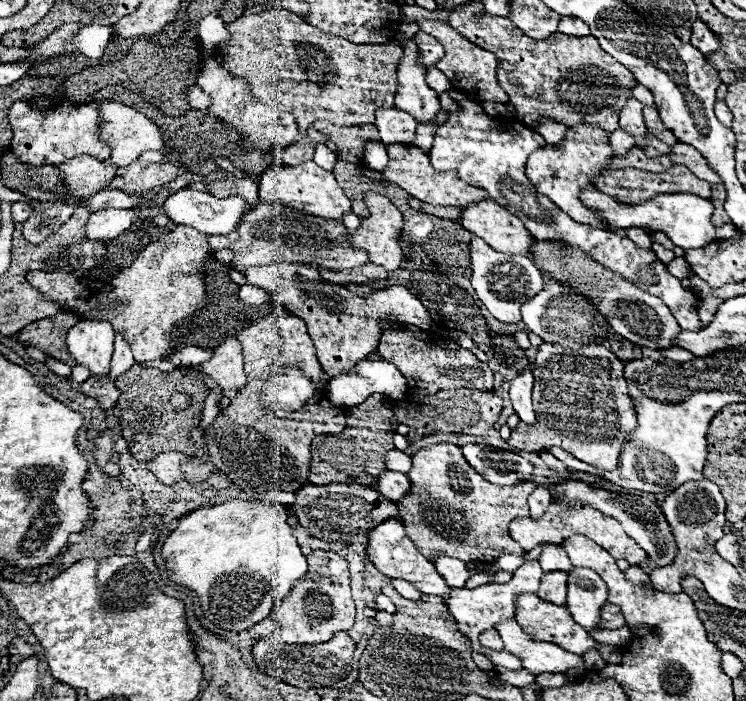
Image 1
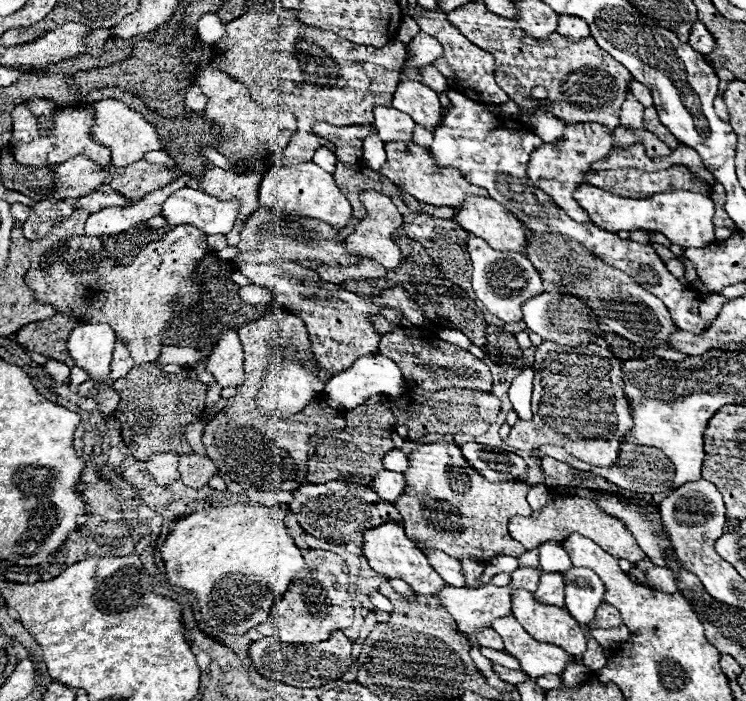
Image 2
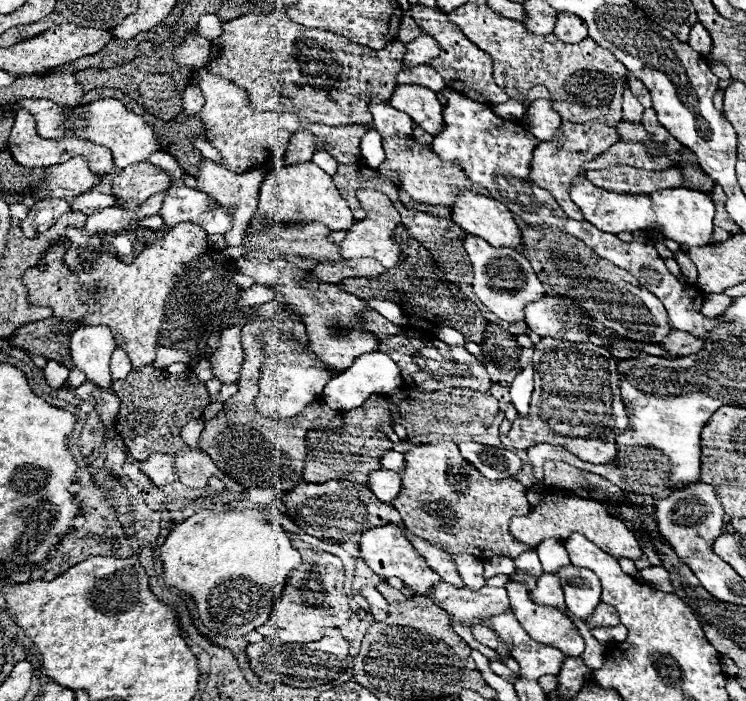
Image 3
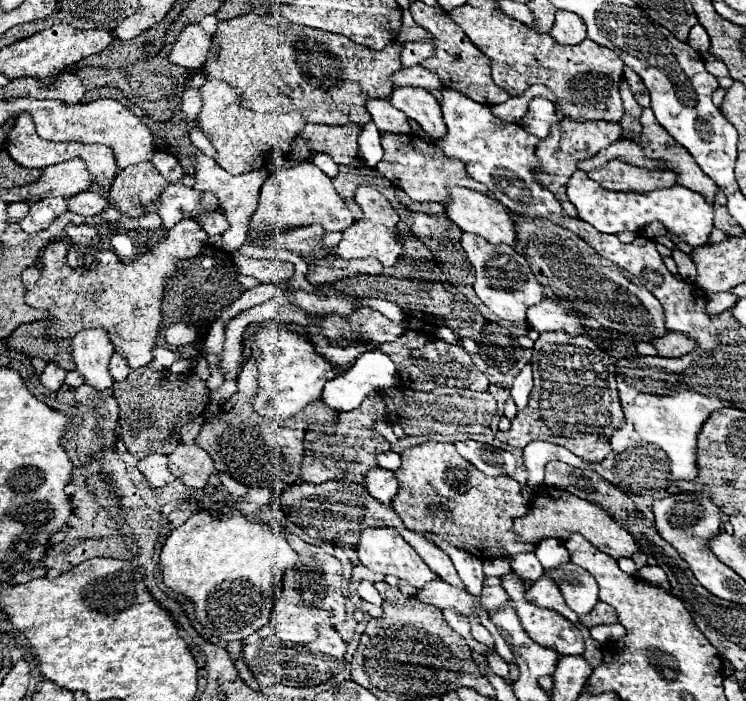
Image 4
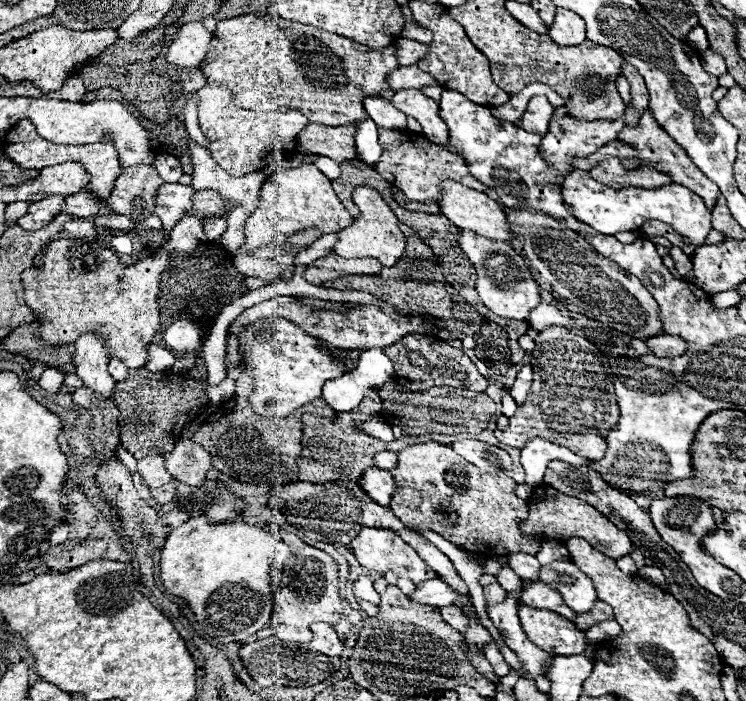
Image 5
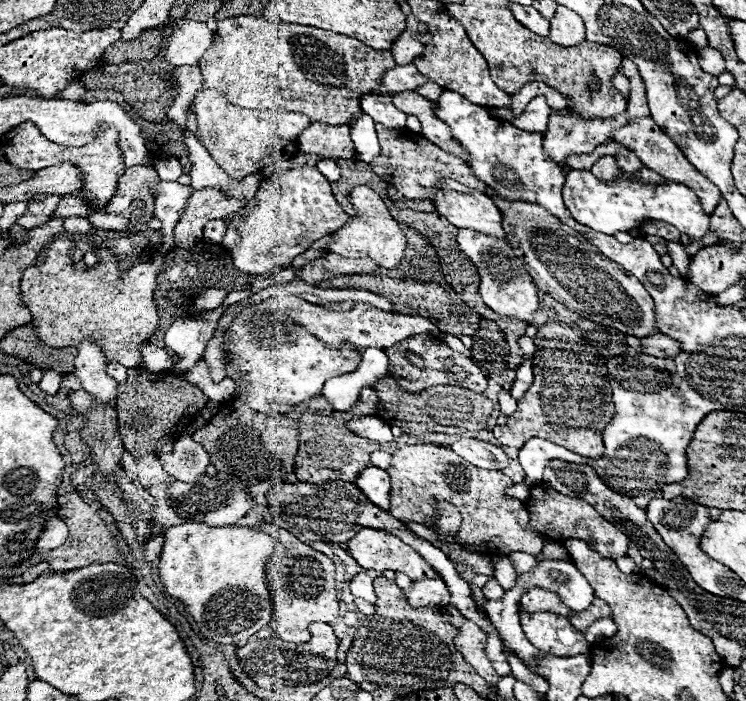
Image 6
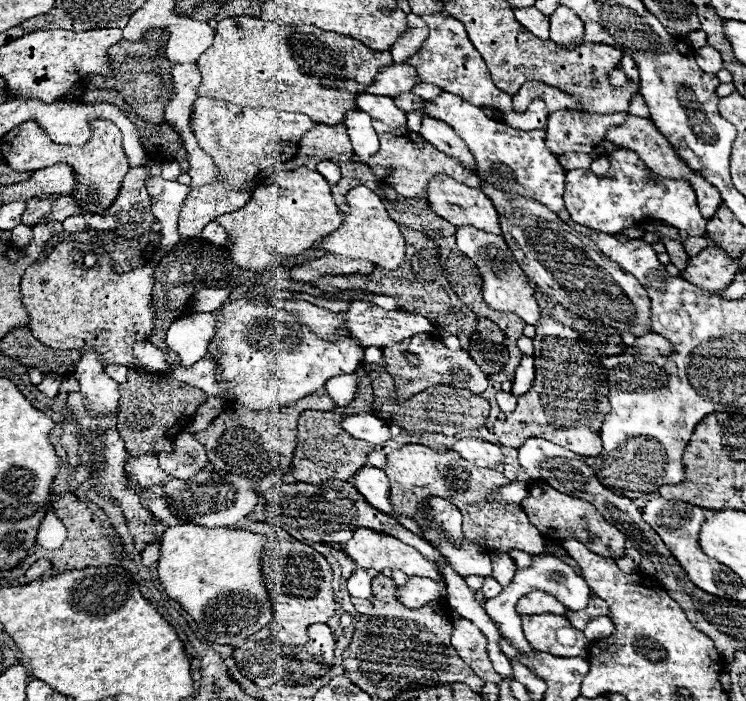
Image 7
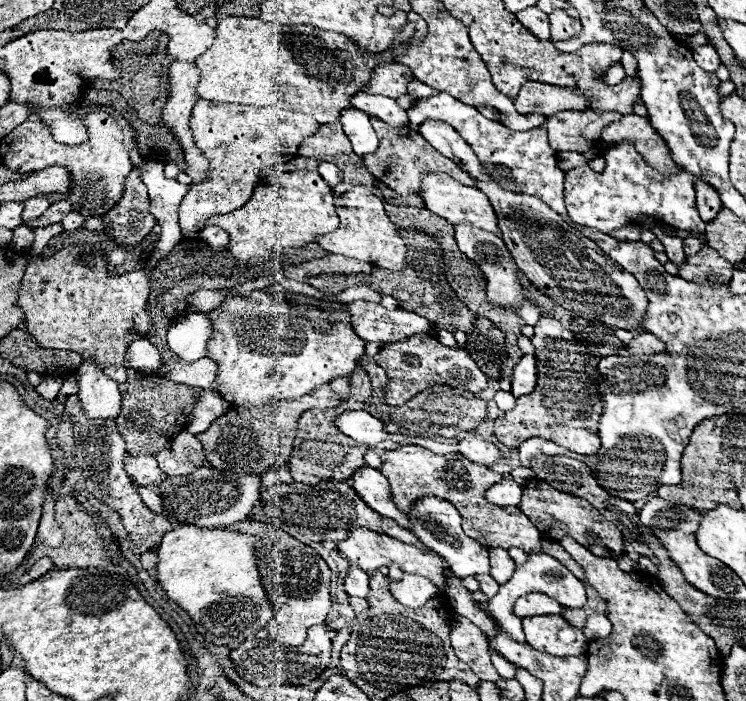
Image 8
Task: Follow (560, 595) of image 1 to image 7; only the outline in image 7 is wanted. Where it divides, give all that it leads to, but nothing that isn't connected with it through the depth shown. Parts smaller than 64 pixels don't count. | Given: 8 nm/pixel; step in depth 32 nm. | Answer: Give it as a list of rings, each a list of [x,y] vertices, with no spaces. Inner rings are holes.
[[[530,592],[526,596],[522,596],[516,604],[516,612],[520,616],[526,614],[536,614],[536,612],[552,612],[552,614],[566,614],[566,606],[560,604],[554,596],[548,596],[546,592]]]

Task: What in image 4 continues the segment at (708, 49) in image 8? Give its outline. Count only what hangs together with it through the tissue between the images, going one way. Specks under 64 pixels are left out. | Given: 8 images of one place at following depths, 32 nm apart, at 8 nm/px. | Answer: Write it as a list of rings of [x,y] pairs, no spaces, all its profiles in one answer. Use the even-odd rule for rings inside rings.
[[[706,52],[706,54],[702,54],[702,60],[704,60],[704,64],[706,64],[708,72],[712,72],[714,76],[718,76],[718,78],[728,76],[728,68],[726,68],[726,64],[724,64],[718,56],[714,56],[714,54]]]

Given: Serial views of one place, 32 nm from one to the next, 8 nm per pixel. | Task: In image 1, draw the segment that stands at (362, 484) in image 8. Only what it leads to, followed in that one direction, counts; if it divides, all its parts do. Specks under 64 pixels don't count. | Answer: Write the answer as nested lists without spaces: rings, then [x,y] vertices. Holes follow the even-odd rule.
[[[384,470],[378,478],[376,478],[376,490],[386,498],[386,500],[400,500],[402,496],[408,494],[410,482],[406,478],[406,474],[402,472],[392,472],[392,470]]]

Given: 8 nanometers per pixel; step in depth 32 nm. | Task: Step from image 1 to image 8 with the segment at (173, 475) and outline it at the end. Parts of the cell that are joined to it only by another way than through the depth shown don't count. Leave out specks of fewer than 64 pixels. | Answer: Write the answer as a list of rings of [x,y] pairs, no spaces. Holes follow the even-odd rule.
[[[126,456],[124,470],[132,478],[132,482],[138,486],[148,486],[152,482],[160,482],[166,478],[166,474],[158,468],[152,456]]]

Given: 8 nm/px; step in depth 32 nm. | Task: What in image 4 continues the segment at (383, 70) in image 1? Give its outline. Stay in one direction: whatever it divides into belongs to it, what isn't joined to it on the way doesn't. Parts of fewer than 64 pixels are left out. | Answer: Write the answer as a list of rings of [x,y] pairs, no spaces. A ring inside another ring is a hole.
[[[282,14],[270,16],[238,16],[218,24],[218,32],[212,38],[208,58],[202,66],[206,76],[222,78],[240,92],[240,104],[258,112],[290,112],[298,110],[312,124],[328,126],[346,126],[346,124],[364,124],[370,122],[366,112],[368,98],[388,98],[392,92],[392,74],[400,70],[400,42],[388,44],[384,50],[372,50],[360,46],[346,36],[324,32],[318,28],[308,28],[302,24],[292,24],[284,20]]]

